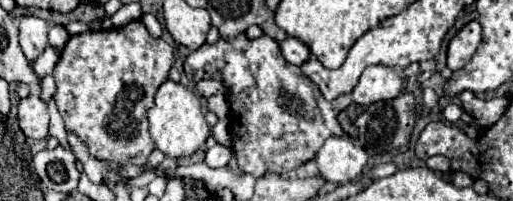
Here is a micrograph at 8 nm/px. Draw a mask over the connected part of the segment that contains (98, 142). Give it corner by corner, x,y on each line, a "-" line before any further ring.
131,21
119,29
113,27
111,31
87,31
81,35
73,35
61,51
61,59
53,69
53,77
57,83
57,93
53,99
61,117
65,119
67,131
75,133
87,145
89,155
95,159
113,161
119,165
145,165
149,153
155,149
155,143
149,137
147,109
153,107
153,97
159,85
167,79
171,65
171,45
165,43
161,37
151,37
141,21

